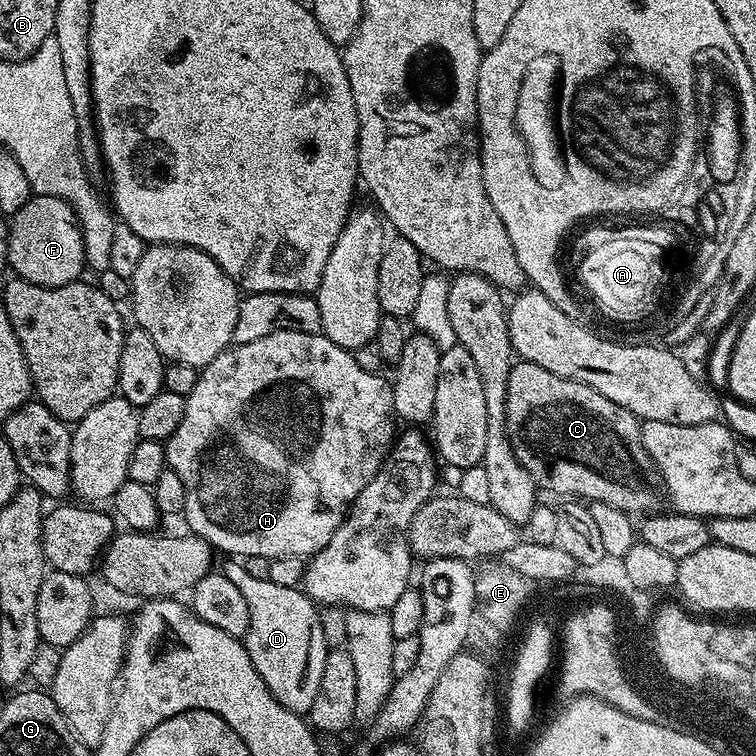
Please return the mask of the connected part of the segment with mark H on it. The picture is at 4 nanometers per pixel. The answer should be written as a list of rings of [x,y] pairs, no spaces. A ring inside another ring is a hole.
[[[282,330],[274,334],[266,334],[266,338],[258,338],[258,342],[246,342],[225,348],[218,358],[214,358],[199,369],[194,390],[186,398],[186,414],[182,418],[178,430],[166,442],[168,454],[167,467],[182,478],[182,486],[186,486],[186,506],[182,513],[183,519],[188,519],[191,535],[201,536],[211,544],[217,553],[228,552],[229,557],[243,558],[246,556],[261,556],[267,560],[283,556],[302,556],[311,558],[319,554],[334,538],[334,530],[344,521],[348,510],[366,490],[366,486],[376,475],[398,435],[398,417],[394,410],[392,385],[379,372],[362,370],[358,366],[355,355],[349,349],[330,342],[320,332],[295,332]]]

